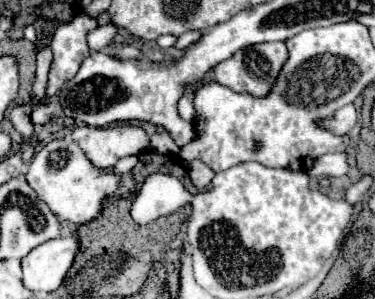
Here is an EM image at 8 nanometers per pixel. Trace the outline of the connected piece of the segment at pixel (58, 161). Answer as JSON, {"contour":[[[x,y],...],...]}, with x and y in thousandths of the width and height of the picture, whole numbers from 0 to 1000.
{"contour":[[[144,465],[117,485],[85,532],[69,579],[75,612],[96,632],[101,659],[160,726],[160,739],[192,739],[224,753],[267,719],[272,672],[320,632],[325,592],[293,565],[245,552],[229,512],[192,465]]]}

